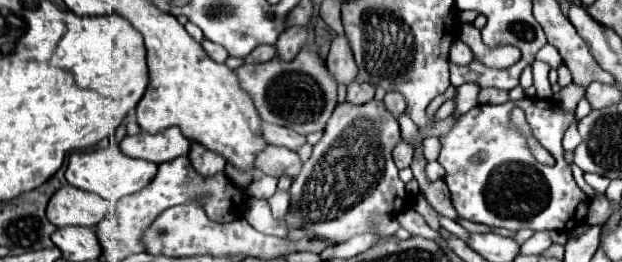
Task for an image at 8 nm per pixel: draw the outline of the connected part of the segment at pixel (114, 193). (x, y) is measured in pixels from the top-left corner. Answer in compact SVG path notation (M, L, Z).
M112 142L106 148L72 152L68 158L68 168L66 168L64 176L70 186L86 190L86 192L94 192L94 194L102 196L104 200L116 204L122 196L128 196L128 194L142 190L156 176L156 168L158 166L152 162L128 158L126 154L120 152L118 144Z

